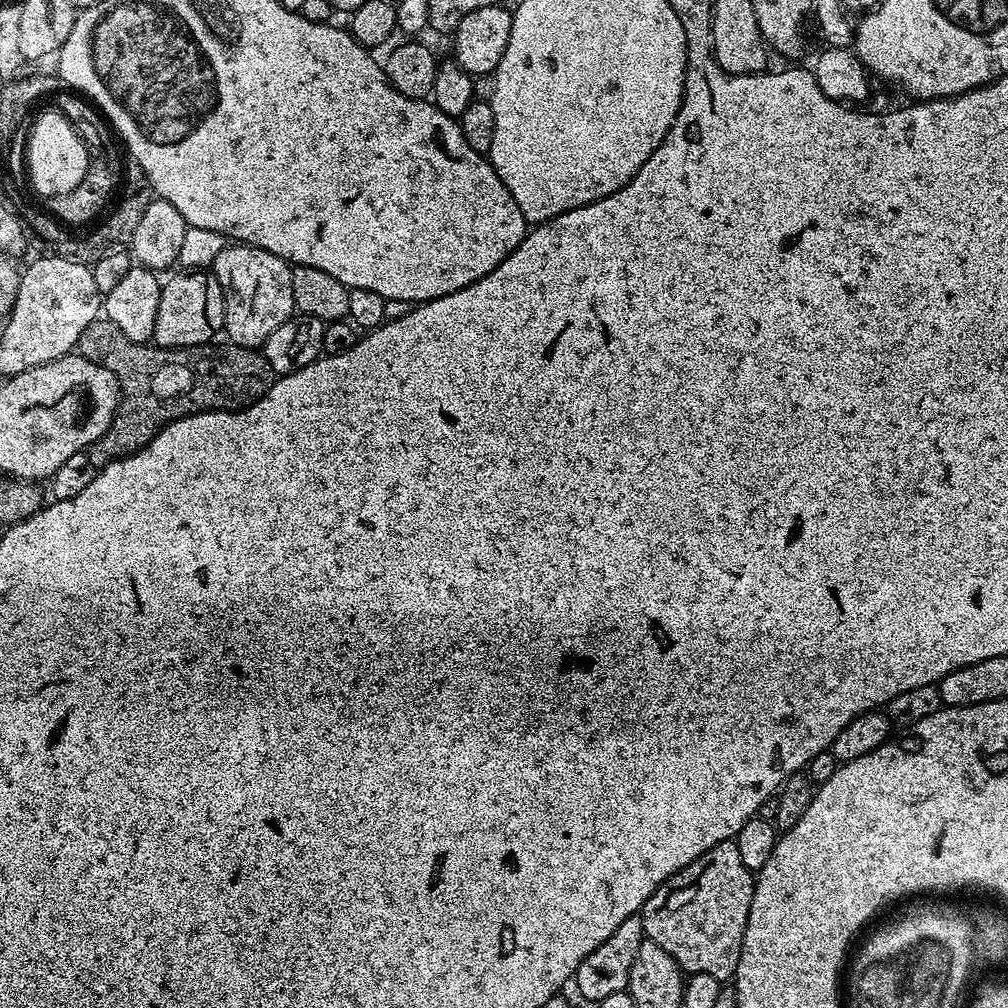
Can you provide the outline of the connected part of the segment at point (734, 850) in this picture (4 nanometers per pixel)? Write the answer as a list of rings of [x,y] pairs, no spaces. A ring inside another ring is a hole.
[[[735,839],[723,840],[718,842],[718,846],[714,846],[710,850],[706,850],[706,854],[702,854],[698,858],[694,858],[694,862],[690,862],[690,866],[686,866],[682,870],[678,870],[678,874],[674,874],[658,886],[658,890],[654,890],[654,894],[650,894],[650,898],[640,909],[638,915],[644,922],[644,935],[649,940],[653,940],[658,946],[662,946],[662,950],[666,950],[666,954],[670,954],[670,958],[674,958],[674,962],[678,962],[678,966],[688,974],[697,972],[700,976],[709,976],[712,980],[724,980],[720,982],[728,982],[736,975],[736,967],[738,966],[738,958],[742,954],[742,942],[746,934],[746,918],[750,918],[750,902],[754,898],[754,890],[756,882],[754,874],[746,866],[746,862],[742,862],[741,856],[738,854],[738,846]]]

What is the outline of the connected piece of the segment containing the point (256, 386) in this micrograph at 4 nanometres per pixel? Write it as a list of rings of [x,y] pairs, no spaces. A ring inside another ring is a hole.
[[[97,318],[94,322],[90,322],[90,326],[86,326],[86,330],[82,330],[82,338],[78,345],[79,355],[85,356],[90,362],[94,362],[98,366],[102,366],[106,370],[110,370],[121,382],[128,380],[136,380],[136,432],[116,432],[117,430],[109,431],[106,440],[107,443],[112,443],[116,448],[124,448],[120,450],[135,450],[144,447],[150,443],[153,438],[160,432],[161,428],[166,427],[170,422],[181,420],[194,412],[239,412],[241,408],[249,408],[254,402],[258,402],[270,390],[274,379],[272,368],[266,362],[266,358],[254,348],[243,348],[231,342],[213,342],[210,344],[199,344],[193,348],[157,348],[155,343],[149,342],[139,344],[138,342],[130,342],[130,338],[126,338],[126,334],[122,334],[122,330],[118,330],[118,326],[114,326],[114,322],[110,322],[106,318]]]

